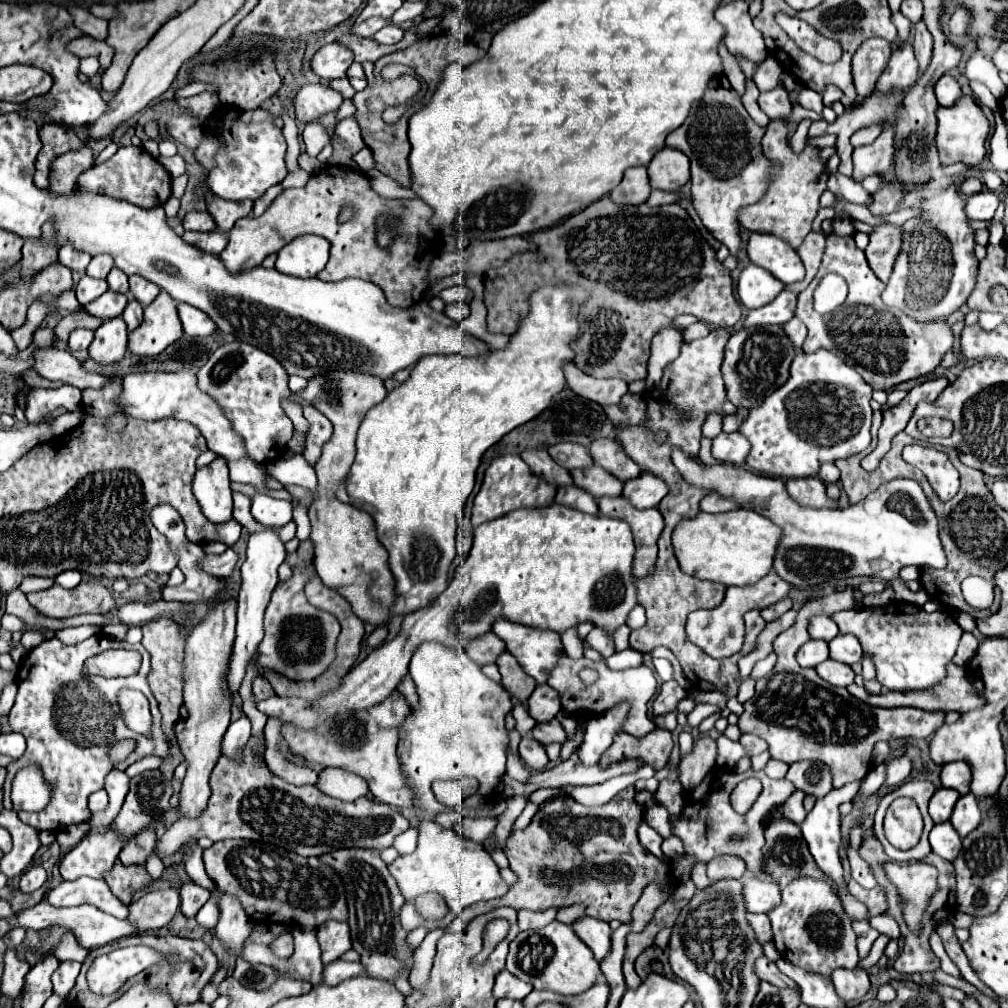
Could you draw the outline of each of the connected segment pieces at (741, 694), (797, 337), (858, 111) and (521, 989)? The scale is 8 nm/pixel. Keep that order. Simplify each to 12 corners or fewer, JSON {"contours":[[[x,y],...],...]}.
{"contours":[[[752,676],[739,687],[737,699],[741,704],[755,694],[755,680]],[[798,318],[784,324],[792,346],[800,350],[806,338],[804,324]],[[874,92],[834,124],[816,120],[810,136],[838,136],[838,172],[852,176],[850,136],[896,112],[900,92]],[[508,970],[496,976],[494,998],[524,1000],[532,984]]]}

